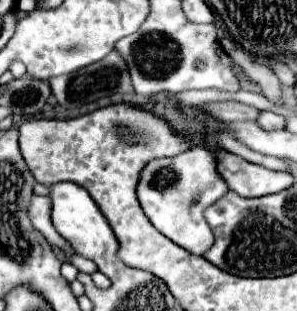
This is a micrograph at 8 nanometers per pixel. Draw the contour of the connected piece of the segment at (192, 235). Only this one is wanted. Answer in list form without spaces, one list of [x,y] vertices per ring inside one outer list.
[[[194,146],[172,158],[150,160],[140,172],[136,196],[150,224],[184,250],[202,256],[214,242],[212,230],[204,220],[204,210],[228,192],[226,182],[216,170],[214,152]]]

